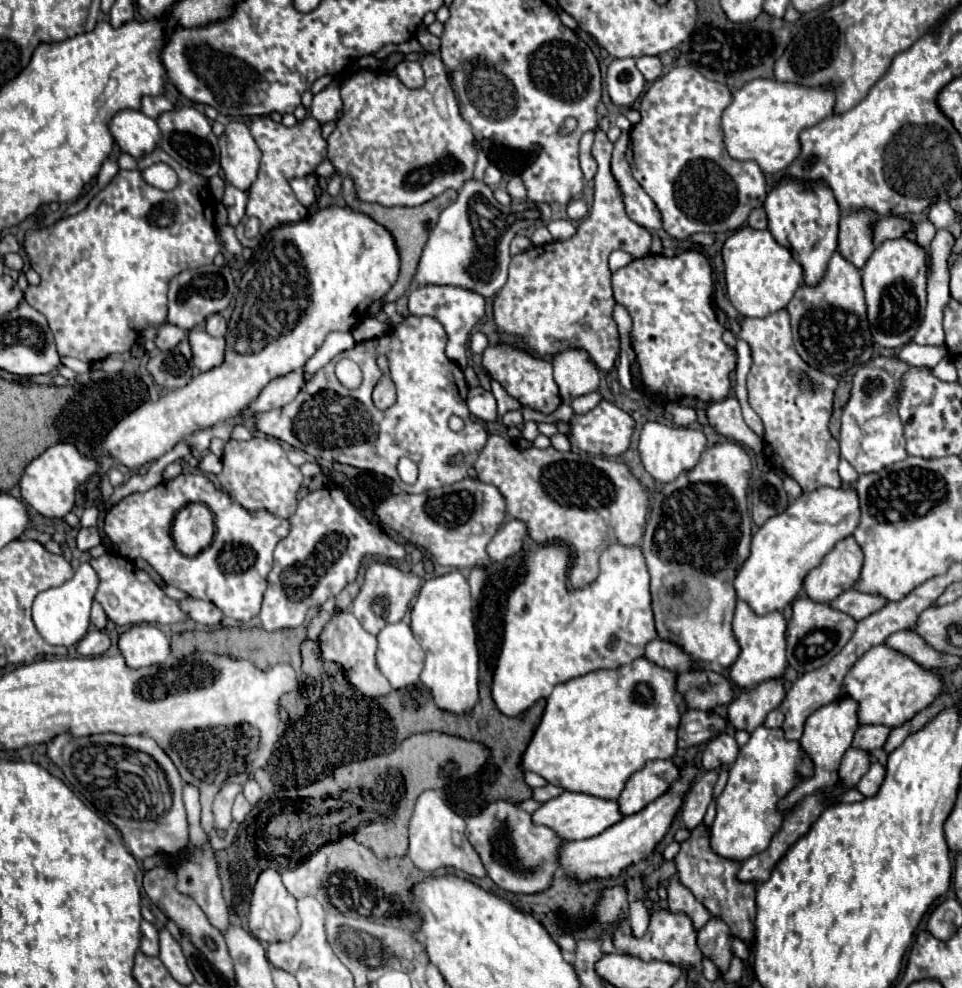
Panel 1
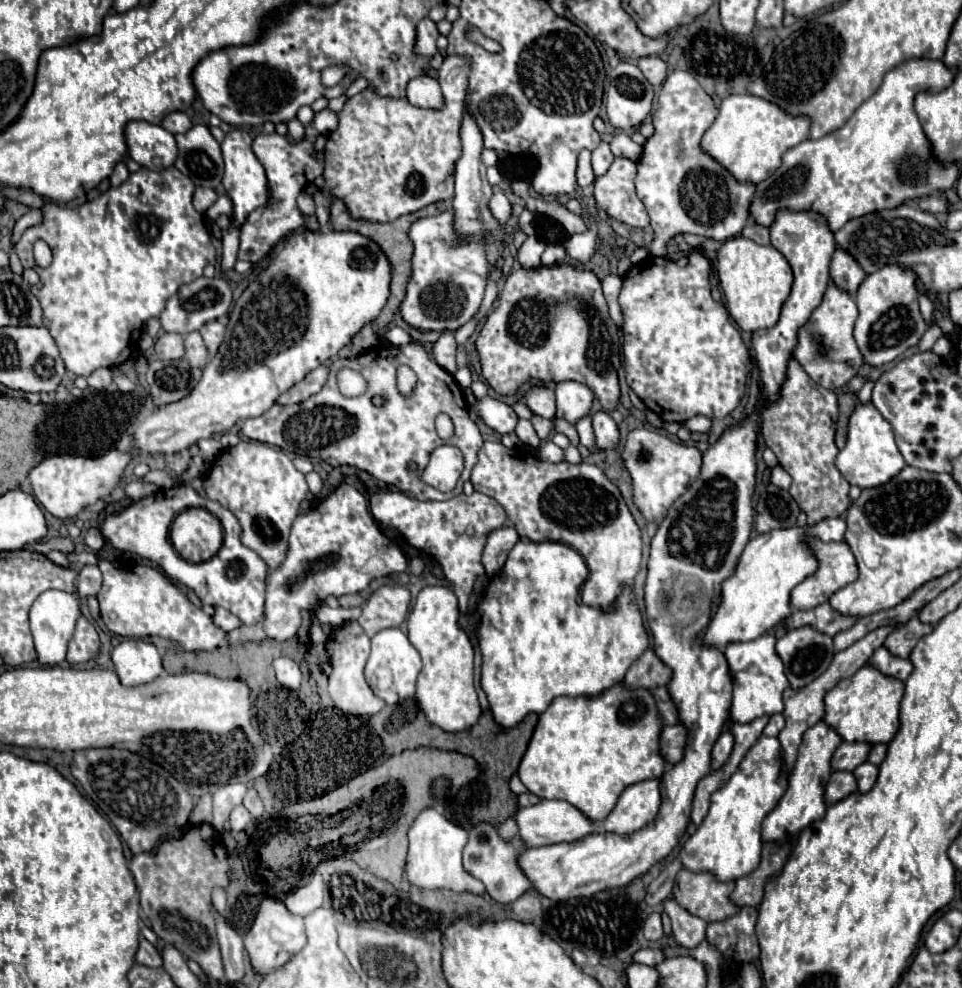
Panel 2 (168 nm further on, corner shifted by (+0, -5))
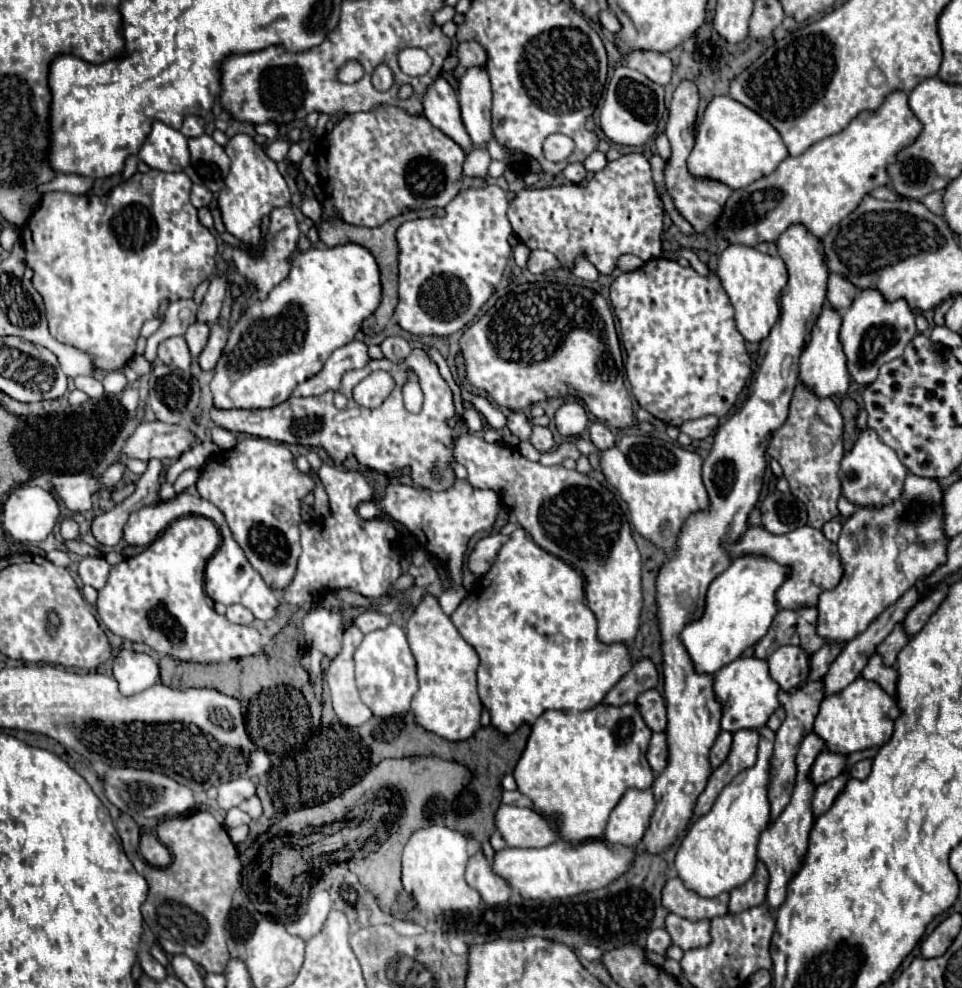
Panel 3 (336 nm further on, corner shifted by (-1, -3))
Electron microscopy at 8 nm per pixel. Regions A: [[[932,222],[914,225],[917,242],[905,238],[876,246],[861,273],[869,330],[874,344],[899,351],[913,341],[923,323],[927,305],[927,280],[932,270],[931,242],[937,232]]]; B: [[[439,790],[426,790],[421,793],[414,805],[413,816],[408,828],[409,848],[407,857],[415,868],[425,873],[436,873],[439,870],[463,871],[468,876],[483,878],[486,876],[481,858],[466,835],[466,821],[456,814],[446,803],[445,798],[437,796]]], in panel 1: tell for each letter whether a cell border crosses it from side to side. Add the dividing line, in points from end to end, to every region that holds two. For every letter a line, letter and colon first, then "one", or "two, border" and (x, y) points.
A: two, border (916, 243), (925, 252), (925, 274), (927, 276)
B: one

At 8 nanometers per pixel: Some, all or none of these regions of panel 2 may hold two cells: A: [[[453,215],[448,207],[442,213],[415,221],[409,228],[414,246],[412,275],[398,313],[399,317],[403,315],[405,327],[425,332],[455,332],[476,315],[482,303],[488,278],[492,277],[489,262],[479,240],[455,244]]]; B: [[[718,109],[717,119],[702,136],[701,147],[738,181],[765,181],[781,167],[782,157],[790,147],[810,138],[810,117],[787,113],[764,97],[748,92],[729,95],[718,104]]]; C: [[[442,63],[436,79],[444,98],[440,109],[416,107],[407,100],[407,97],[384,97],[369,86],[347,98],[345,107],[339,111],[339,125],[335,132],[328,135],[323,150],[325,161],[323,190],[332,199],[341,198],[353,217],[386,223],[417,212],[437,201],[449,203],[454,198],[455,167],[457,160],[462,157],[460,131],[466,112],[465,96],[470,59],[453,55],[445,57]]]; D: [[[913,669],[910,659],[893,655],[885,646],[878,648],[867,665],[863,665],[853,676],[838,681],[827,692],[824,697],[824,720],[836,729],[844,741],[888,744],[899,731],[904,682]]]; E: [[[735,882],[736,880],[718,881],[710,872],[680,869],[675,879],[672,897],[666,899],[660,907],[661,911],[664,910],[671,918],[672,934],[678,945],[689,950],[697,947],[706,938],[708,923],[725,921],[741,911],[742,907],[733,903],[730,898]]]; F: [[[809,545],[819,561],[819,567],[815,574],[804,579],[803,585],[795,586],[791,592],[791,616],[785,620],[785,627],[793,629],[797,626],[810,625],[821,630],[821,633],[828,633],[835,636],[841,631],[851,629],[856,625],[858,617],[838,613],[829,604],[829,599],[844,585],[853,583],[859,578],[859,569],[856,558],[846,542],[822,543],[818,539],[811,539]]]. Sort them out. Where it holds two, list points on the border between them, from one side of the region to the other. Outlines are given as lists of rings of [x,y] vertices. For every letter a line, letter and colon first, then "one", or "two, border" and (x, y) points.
A: one
B: one
C: one
D: two, border (868, 664), (876, 666), (885, 674), (894, 676), (903, 682)
E: two, border (672, 895), (682, 906), (699, 916), (707, 924)
F: two, border (828, 602), (822, 602), (813, 608), (793, 609)

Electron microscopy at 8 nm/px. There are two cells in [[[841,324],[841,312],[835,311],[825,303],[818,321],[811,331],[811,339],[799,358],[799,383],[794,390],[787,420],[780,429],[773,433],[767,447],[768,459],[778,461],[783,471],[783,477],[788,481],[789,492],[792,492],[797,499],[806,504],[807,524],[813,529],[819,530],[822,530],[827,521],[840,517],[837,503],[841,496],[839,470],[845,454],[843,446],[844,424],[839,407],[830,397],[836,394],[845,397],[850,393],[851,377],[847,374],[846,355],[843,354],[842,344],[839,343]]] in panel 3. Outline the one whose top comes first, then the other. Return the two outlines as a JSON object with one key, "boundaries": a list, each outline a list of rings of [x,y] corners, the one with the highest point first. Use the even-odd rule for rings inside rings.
{"boundaries":[[[[825,303],[811,331],[811,339],[799,358],[799,382],[819,399],[830,398],[836,394],[845,397],[850,393],[851,377],[847,374],[846,355],[843,354],[842,344],[839,343],[841,324],[841,312]]],[[[802,382],[797,383],[789,407],[789,414],[784,425],[773,433],[767,447],[768,459],[778,461],[783,477],[789,484],[789,492],[806,504],[808,514],[807,524],[813,529],[822,530],[824,524],[834,518],[839,518],[837,506],[841,496],[841,482],[839,479],[840,464],[845,454],[843,446],[843,418],[839,407],[831,398],[819,399],[808,391]]]]}

